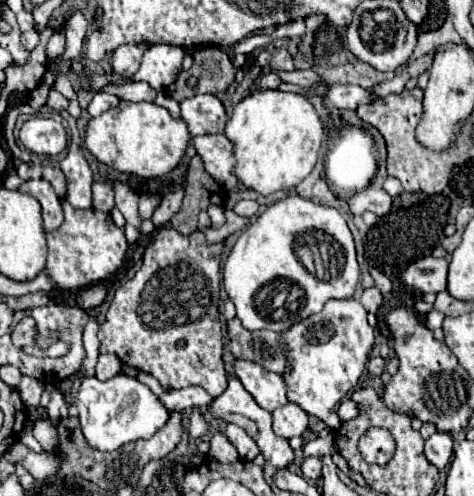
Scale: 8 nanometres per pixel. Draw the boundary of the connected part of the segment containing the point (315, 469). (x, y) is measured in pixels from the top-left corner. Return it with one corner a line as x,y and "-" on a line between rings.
309,456
309,458
303,460
301,470
303,470
303,476
305,476
305,478
317,480
317,478
321,478
321,460
315,458
315,456

